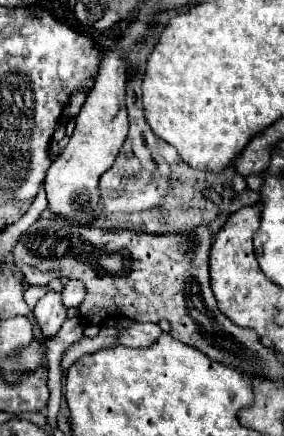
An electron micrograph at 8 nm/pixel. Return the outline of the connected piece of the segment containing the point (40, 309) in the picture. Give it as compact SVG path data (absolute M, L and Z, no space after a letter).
M47 292L35 306L35 318L41 326L45 340L51 340L53 336L57 336L61 324L67 318L65 306L61 302L61 294L59 292Z

